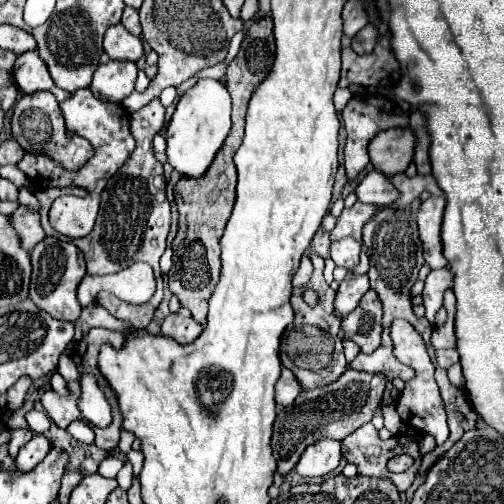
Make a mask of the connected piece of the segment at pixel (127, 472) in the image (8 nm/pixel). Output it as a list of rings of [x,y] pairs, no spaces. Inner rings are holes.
[[[126,461],[116,476],[116,480],[118,482],[118,486],[124,490],[128,491],[132,486],[132,482],[134,479],[132,464],[129,461]]]

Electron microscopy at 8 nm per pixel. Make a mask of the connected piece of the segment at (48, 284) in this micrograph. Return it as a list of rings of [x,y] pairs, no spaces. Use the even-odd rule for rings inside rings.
[[[46,236],[30,252],[32,256],[32,280],[30,298],[32,302],[64,322],[76,322],[80,316],[80,302],[76,298],[76,288],[86,274],[84,254],[72,242],[60,242],[54,236]]]

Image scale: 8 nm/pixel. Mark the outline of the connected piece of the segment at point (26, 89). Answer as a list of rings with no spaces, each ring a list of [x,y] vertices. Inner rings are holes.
[[[30,50],[30,52],[24,52],[18,56],[18,60],[14,64],[14,80],[24,94],[48,90],[56,96],[58,102],[64,102],[66,98],[70,98],[70,92],[54,86],[46,64],[44,64],[44,60],[40,60],[36,50]]]

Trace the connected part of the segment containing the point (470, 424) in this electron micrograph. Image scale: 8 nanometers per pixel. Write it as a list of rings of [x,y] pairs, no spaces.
[[[436,366],[436,382],[440,386],[440,392],[442,392],[442,398],[444,398],[444,404],[446,404],[446,414],[448,414],[448,426],[450,426],[450,436],[448,440],[442,444],[442,446],[436,446],[432,452],[424,454],[424,460],[422,460],[422,466],[420,466],[420,472],[424,472],[426,468],[430,468],[436,458],[440,454],[444,454],[446,450],[450,450],[454,446],[454,442],[460,440],[460,436],[466,432],[466,430],[472,430],[476,426],[476,420],[478,420],[478,414],[472,410],[472,406],[468,404],[466,400],[466,394],[464,390],[456,388],[450,384],[448,376],[446,376],[446,370]]]

